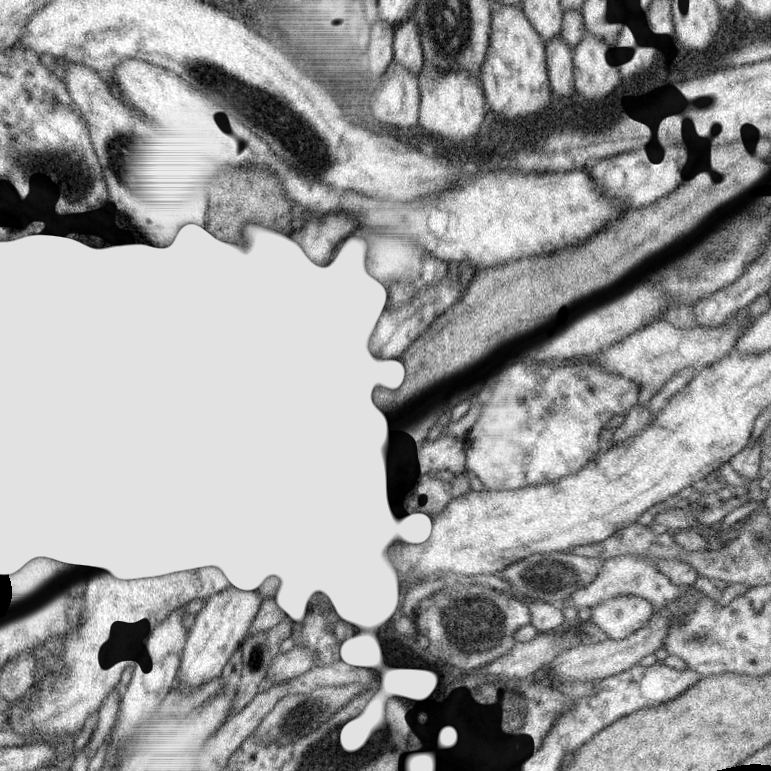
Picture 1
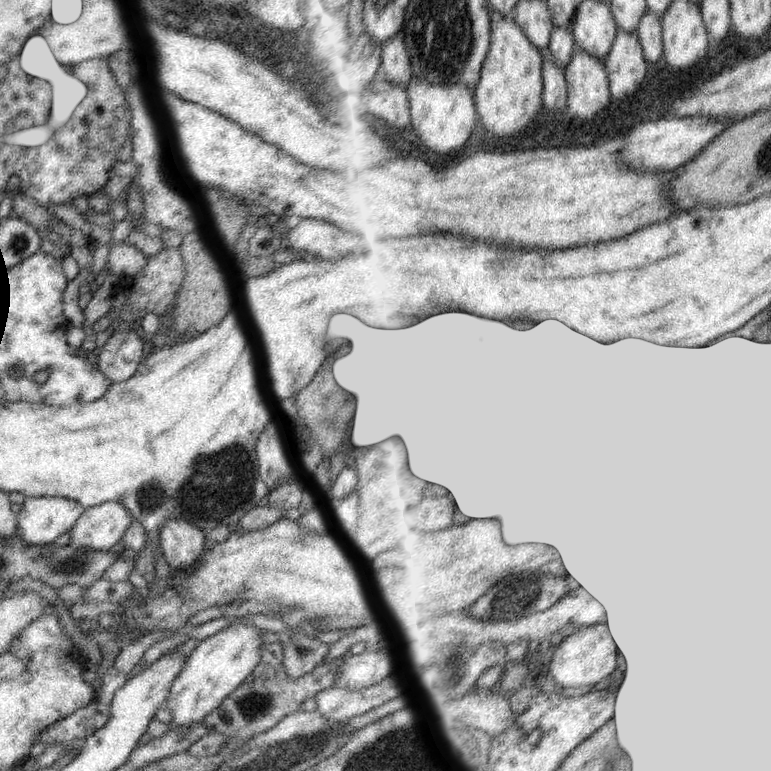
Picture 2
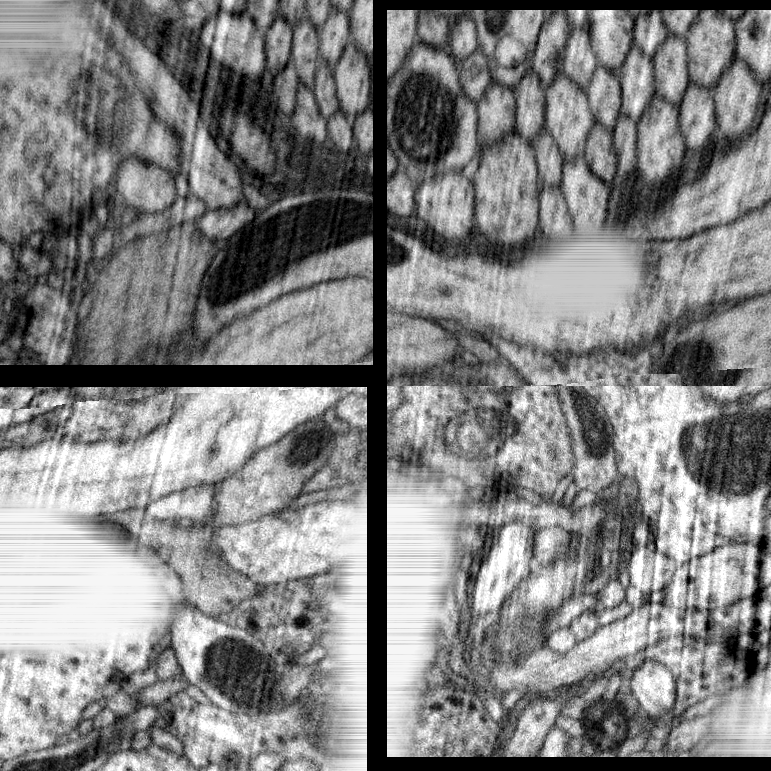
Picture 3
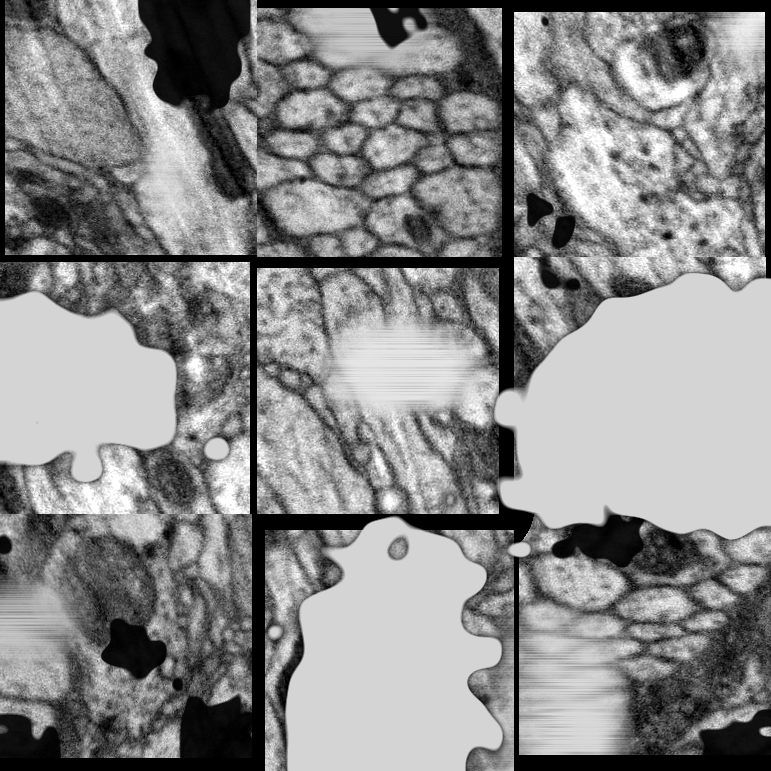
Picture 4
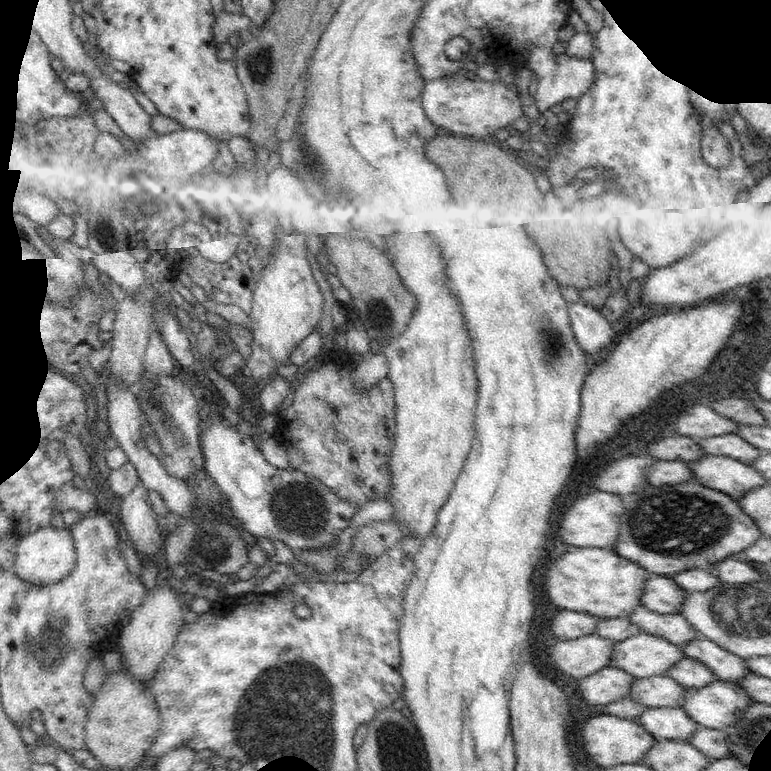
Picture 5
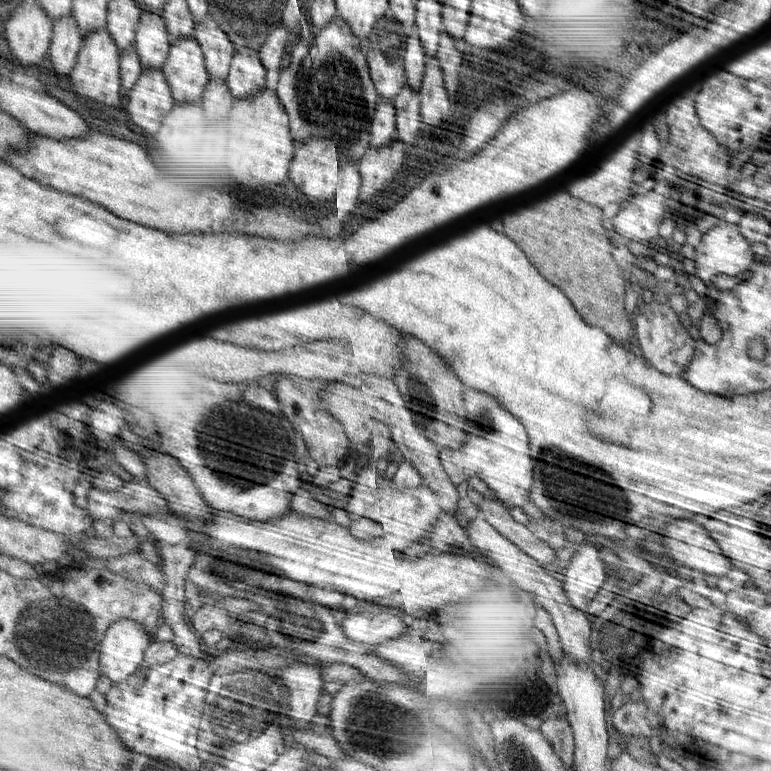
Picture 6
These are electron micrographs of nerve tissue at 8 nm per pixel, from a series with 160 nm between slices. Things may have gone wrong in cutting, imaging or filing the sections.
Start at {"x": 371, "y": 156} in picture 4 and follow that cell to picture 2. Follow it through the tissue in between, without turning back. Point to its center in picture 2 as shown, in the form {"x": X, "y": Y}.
{"x": 592, "y": 28}

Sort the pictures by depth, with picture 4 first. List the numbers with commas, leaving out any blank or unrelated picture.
4, 3, 5, 6, 2, 1

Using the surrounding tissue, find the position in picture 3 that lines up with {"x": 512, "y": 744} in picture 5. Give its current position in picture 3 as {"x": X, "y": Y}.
{"x": 668, "y": 235}

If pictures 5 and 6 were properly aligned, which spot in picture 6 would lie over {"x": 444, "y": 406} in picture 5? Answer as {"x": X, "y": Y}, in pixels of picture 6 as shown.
{"x": 370, "y": 330}

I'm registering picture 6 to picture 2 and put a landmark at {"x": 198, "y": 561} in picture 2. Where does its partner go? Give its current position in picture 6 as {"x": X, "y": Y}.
{"x": 585, "y": 563}

